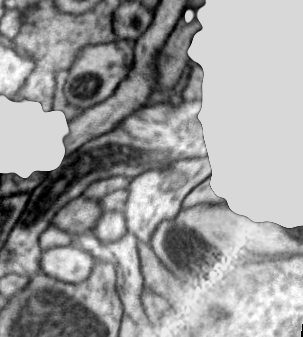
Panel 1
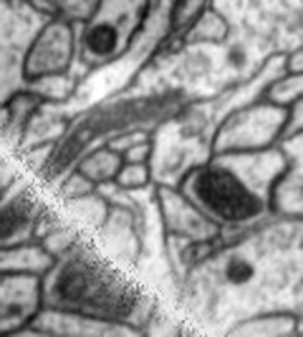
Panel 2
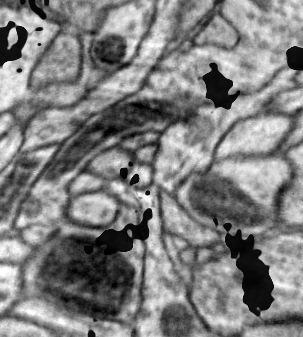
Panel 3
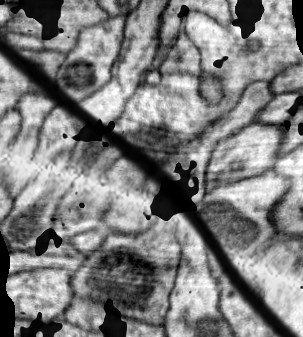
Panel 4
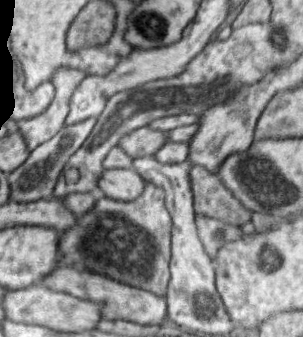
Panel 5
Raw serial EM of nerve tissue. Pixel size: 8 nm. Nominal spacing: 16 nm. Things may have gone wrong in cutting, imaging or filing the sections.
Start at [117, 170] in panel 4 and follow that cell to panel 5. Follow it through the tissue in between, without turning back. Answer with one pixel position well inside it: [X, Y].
[144, 142]

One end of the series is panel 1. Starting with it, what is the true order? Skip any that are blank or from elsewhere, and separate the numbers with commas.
1, 3, 2, 5, 4

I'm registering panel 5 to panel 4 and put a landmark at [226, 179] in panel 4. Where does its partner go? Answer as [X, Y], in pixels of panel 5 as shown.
[274, 135]

